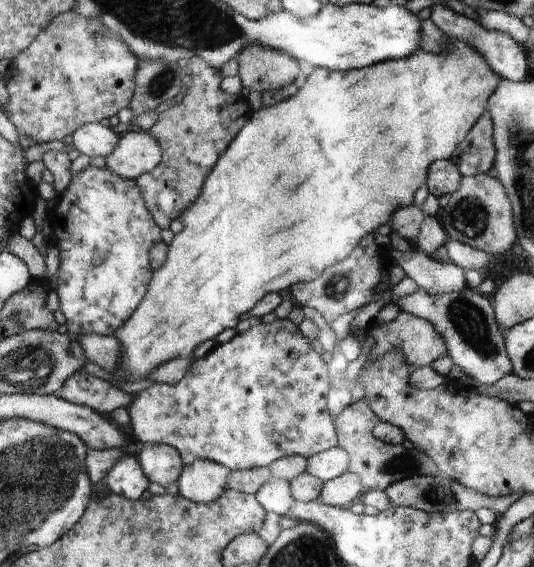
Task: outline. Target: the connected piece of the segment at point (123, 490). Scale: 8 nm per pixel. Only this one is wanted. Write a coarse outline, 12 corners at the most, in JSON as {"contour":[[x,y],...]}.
{"contour":[[121,456],[104,482],[111,493],[140,500],[147,480],[135,456]]}

